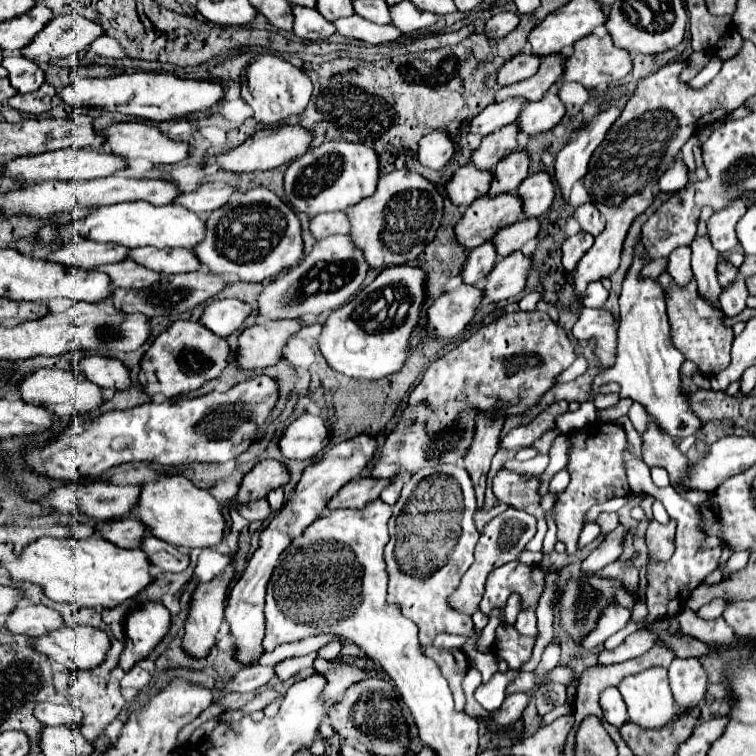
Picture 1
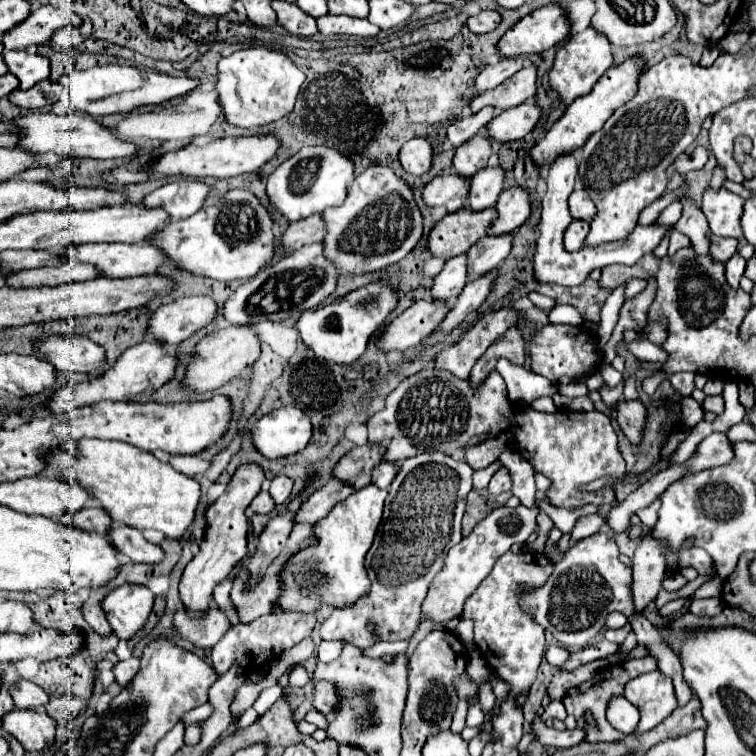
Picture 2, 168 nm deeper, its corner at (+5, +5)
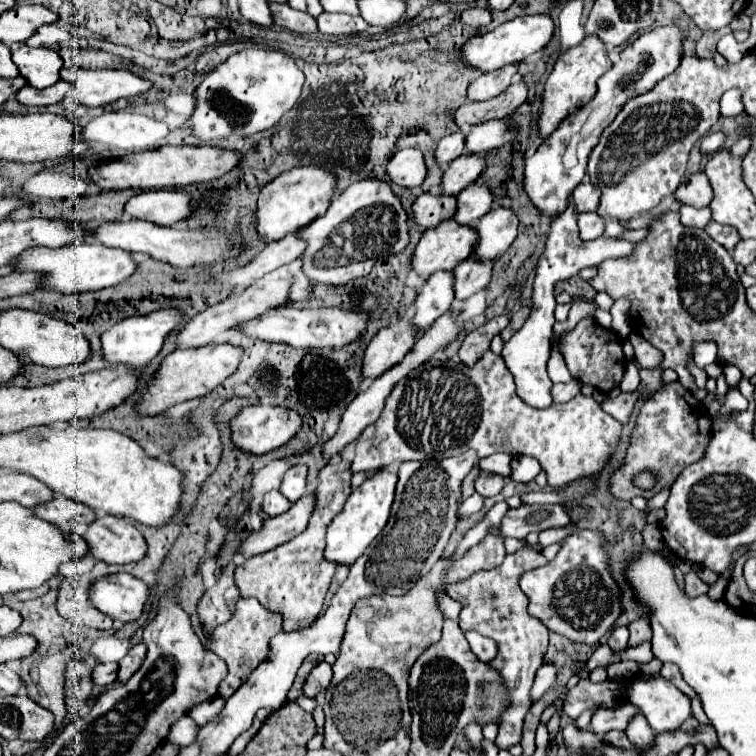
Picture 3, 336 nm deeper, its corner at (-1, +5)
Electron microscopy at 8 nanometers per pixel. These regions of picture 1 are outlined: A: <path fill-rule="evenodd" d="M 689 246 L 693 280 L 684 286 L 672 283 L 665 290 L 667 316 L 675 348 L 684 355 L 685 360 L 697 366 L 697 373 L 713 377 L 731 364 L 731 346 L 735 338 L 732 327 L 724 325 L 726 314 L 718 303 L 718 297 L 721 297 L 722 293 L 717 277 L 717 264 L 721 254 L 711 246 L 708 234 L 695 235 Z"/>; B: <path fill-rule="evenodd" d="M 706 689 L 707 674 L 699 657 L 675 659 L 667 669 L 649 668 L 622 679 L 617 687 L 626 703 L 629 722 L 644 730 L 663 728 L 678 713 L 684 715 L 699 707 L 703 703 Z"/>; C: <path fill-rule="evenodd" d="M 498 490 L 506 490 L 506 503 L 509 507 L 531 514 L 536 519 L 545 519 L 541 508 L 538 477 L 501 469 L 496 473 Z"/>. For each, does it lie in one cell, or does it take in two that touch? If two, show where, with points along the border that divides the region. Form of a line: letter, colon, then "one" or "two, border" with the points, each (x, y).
A: two, border (694, 278), (697, 290), (718, 307)
B: two, border (667, 669), (668, 683), (678, 712)
C: one

